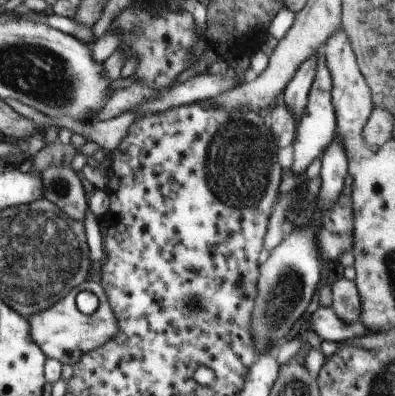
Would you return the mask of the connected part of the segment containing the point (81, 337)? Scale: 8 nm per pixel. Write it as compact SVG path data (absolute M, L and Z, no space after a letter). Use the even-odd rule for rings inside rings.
M92 281L82 282L81 285L75 286L54 305L35 312L35 314L30 314L26 321L30 325L30 339L35 342L39 350L43 351L46 358L55 359L62 364L70 365L75 364L81 354L101 346L103 343L111 340L114 334L118 332L117 319L109 308L102 285ZM82 290L92 292L98 300L97 308L88 315L81 313L75 307L75 296Z

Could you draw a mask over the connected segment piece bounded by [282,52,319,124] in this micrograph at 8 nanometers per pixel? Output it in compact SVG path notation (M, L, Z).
M319 52L298 66L298 70L294 74L291 82L287 84L282 93L282 103L285 108L292 114L297 124L297 119L302 116L306 110L308 94L310 86L314 82L313 74L315 74L315 61L318 59Z

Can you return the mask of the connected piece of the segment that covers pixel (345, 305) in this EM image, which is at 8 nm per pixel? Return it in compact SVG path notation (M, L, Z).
M344 277L336 280L330 288L332 292L331 308L345 323L354 323L360 315L360 300L353 281Z

